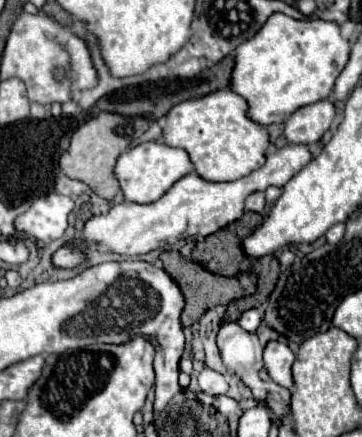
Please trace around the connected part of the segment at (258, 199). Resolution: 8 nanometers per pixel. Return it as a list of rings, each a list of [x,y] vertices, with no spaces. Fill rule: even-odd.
[[[254,192],[246,198],[246,210],[250,210],[250,212],[262,212],[264,206],[266,206],[264,192]]]

